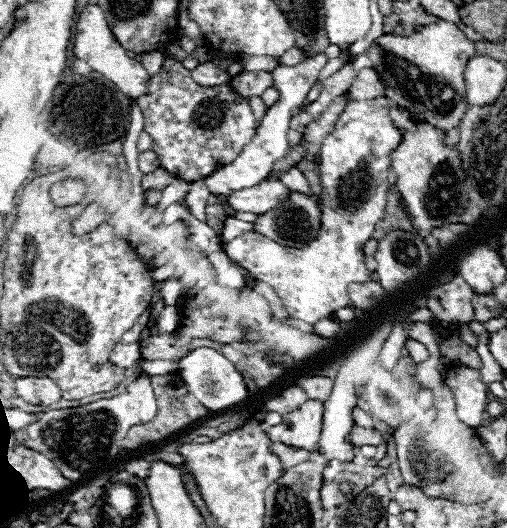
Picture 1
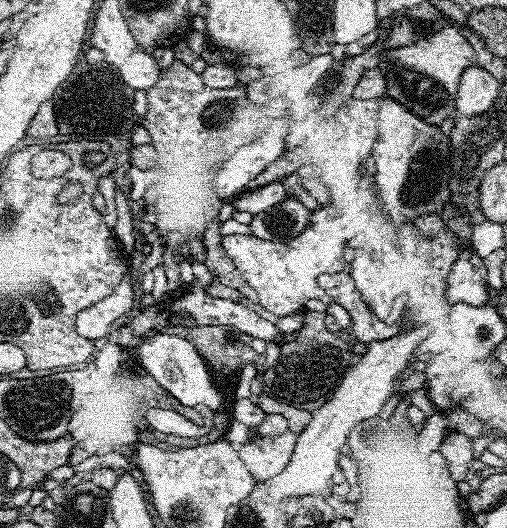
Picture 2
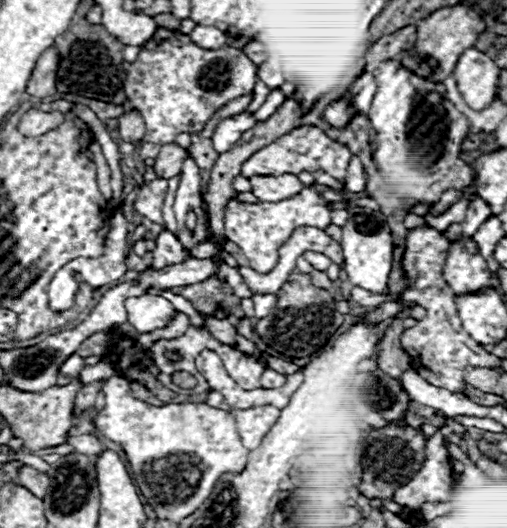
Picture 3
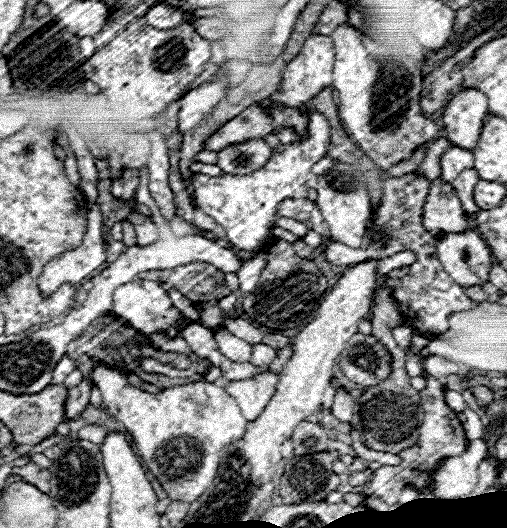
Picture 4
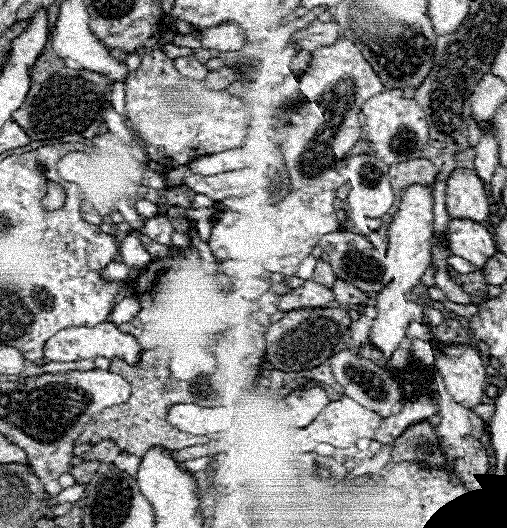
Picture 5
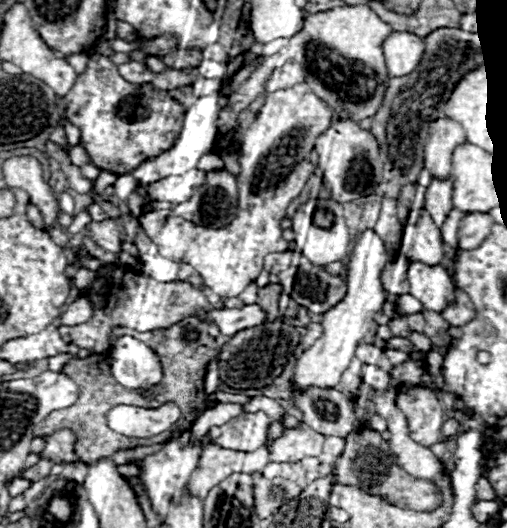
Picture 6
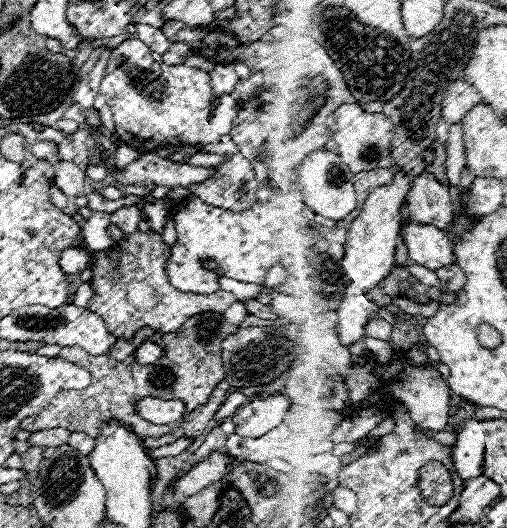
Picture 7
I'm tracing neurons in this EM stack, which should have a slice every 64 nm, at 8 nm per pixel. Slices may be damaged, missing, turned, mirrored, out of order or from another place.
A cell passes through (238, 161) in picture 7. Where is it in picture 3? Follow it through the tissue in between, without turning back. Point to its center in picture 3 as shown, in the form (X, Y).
(269, 190)

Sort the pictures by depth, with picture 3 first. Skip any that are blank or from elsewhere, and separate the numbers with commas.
3, 4, 2, 1, 6, 5, 7

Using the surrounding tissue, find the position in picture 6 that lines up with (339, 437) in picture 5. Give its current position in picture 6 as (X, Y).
(286, 457)

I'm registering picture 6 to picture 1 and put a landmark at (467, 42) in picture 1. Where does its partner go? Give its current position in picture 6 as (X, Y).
(389, 23)

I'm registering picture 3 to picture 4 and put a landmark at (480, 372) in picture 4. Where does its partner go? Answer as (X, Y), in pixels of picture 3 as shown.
(483, 424)

